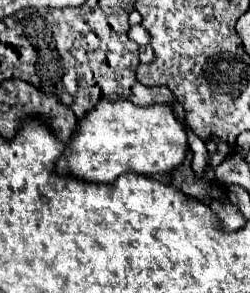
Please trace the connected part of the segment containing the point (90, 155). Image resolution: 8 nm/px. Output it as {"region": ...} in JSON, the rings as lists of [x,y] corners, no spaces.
{"region":[[[99,101],[97,107],[79,121],[79,129],[65,149],[67,153],[57,161],[57,171],[73,175],[91,183],[111,183],[123,173],[165,175],[179,167],[187,153],[187,125],[181,121],[171,105],[139,107],[131,101]]]}

